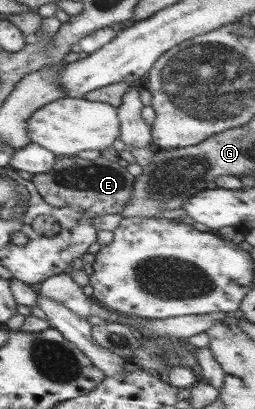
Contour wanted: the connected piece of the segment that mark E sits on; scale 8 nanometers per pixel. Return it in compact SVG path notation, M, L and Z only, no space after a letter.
M73 155L57 157L46 173L32 174L30 181L45 204L57 208L66 206L91 220L104 214L120 214L131 198L134 179L116 161L103 156L88 160Z

